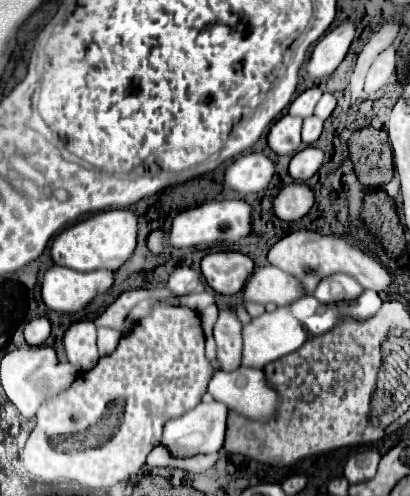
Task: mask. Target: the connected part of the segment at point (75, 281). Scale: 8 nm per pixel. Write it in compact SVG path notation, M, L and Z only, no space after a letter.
M52 266L42 278L42 300L54 312L78 312L98 294L104 294L112 286L112 272L94 270L94 272L76 272L72 268Z

